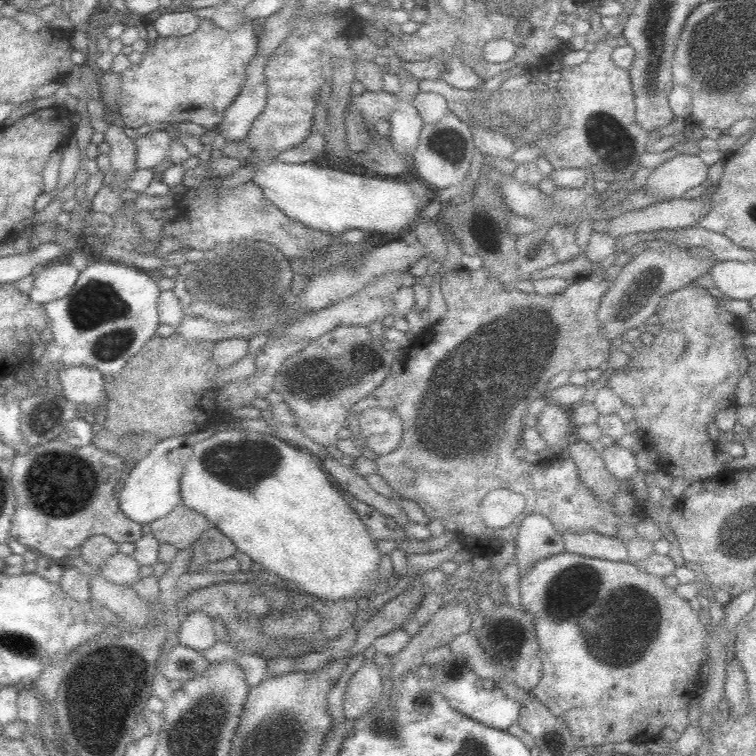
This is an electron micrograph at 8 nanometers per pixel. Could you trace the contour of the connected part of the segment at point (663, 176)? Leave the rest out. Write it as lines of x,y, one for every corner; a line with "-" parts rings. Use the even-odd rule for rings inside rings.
676,153
674,157
652,168
644,188
660,201
681,198
688,190
701,186
708,167
696,153

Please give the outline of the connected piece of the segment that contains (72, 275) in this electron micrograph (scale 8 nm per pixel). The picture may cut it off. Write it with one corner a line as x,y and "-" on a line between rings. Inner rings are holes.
59,260
34,273
34,284
27,293
35,303
43,305
64,298
81,274
72,264
61,264

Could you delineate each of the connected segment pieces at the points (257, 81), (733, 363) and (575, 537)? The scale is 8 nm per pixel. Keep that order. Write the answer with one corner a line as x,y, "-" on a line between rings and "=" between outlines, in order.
257,54
246,67
246,78
240,94
226,108
216,129
228,141
244,141
256,117
266,106
266,55
=
694,283
671,292
660,301
656,309
660,316
658,325
662,327
660,334
650,345
637,346
634,362
616,369
604,382
605,387
614,391
624,405
634,408
633,421
644,434
643,446
656,452
661,470
666,470
673,478
683,478
689,484
710,480
726,468
723,461
716,458
720,450
716,441
708,436
707,428
710,422
714,422
717,412
736,406
736,384
747,374
750,364
743,345
746,330
742,319
728,312
723,299
712,296
702,283
=
574,531
563,534
565,551
580,556
590,556
624,562
628,558
627,546
619,536
609,537
596,531

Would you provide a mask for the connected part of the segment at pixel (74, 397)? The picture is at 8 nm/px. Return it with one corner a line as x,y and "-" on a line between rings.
73,366
59,371
59,383
62,385
60,394
66,400
80,408
85,404
96,408
106,402
106,391
103,378
97,368

